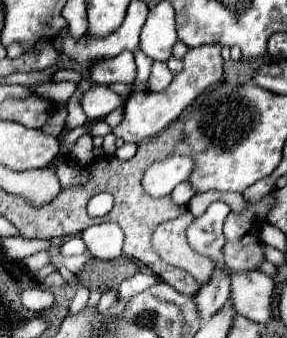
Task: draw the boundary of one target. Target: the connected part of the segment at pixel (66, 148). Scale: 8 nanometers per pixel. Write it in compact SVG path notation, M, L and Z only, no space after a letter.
M84 124L82 128L72 130L72 132L64 138L64 144L62 144L62 148L60 148L60 156L64 156L66 152L70 152L70 148L74 146L74 142L76 142L80 136L84 136L84 134L88 134L88 124Z

